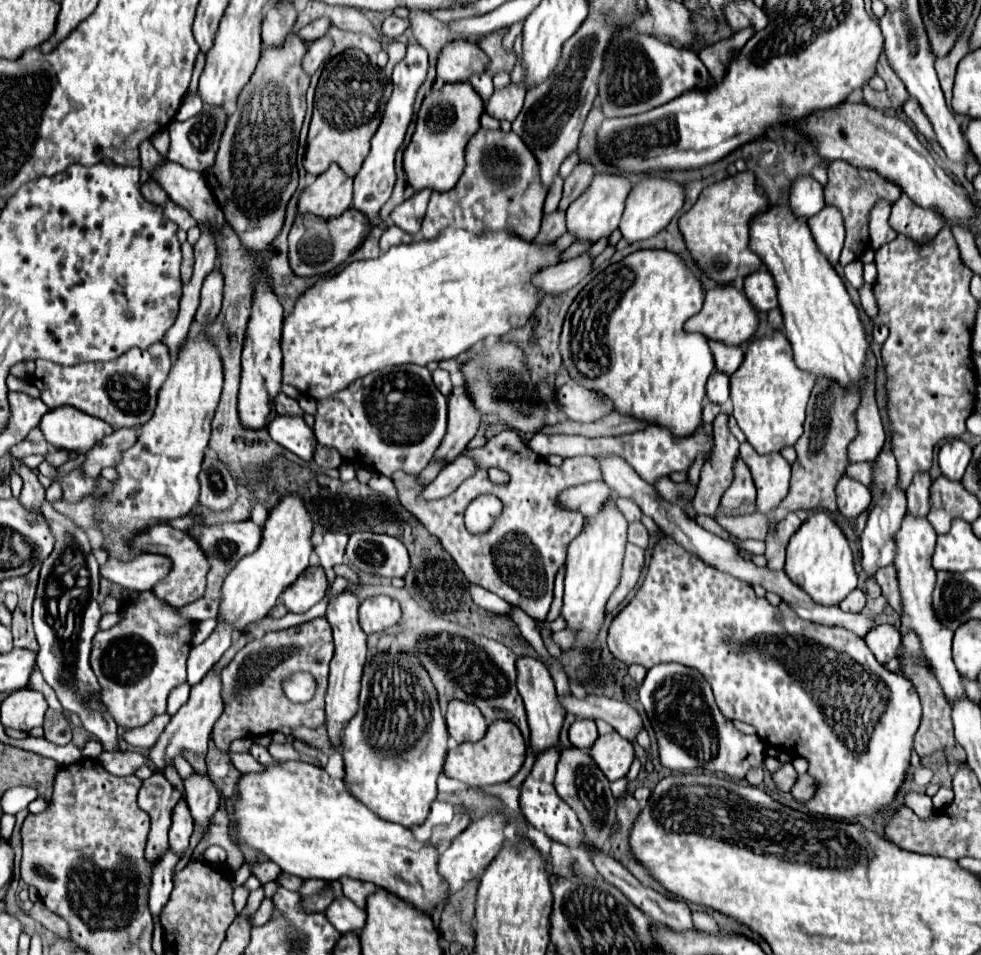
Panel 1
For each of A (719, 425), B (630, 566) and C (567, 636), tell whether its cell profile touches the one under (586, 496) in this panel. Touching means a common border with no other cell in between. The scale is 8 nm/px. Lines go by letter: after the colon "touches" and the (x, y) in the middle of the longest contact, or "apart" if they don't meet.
A: apart
B: apart
C: apart

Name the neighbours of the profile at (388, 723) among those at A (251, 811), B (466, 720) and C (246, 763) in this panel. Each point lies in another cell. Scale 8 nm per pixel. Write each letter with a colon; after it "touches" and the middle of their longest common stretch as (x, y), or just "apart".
A: touches (376, 813)
B: touches (446, 724)
C: apart

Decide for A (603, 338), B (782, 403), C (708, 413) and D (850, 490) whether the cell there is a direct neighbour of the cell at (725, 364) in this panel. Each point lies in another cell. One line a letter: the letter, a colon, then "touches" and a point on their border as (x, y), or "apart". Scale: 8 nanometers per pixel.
A: touches (712, 355)
B: touches (740, 362)
C: apart
D: apart

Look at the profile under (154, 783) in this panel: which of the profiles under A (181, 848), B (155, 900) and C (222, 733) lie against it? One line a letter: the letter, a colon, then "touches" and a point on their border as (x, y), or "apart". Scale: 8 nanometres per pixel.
A: touches (170, 822)
B: touches (159, 855)
C: apart

